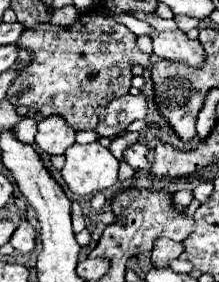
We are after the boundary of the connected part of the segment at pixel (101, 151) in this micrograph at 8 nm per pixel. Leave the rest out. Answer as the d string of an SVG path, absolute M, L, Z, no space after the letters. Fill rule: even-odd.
M98 141L94 143L88 143L88 145L78 145L74 143L72 147L66 149L64 153L66 157L66 163L62 167L62 179L66 181L68 189L74 193L74 195L80 195L80 197L86 197L86 195L94 195L102 189L108 189L112 187L116 181L118 181L118 159L106 149L102 147Z

